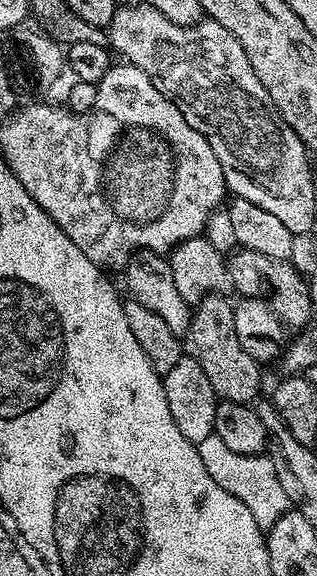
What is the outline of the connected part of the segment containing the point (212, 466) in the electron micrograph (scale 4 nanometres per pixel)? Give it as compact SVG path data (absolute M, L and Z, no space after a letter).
M212 434L205 438L197 446L201 462L205 465L205 470L213 477L213 482L217 483L221 489L233 494L249 509L249 514L253 515L259 529L266 532L277 522L278 518L290 511L288 494L282 489L281 482L278 481L277 470L273 467L273 462L268 455L243 455L234 453L229 446Z

